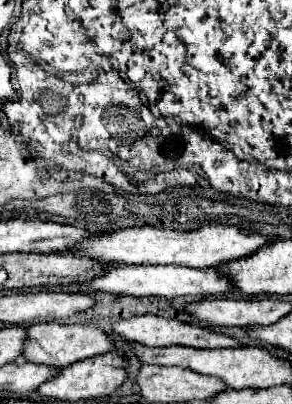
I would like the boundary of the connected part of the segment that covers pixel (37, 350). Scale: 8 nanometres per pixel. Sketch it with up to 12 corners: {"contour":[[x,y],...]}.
{"contour":[[28,326],[24,358],[66,368],[110,352],[96,326]]}

